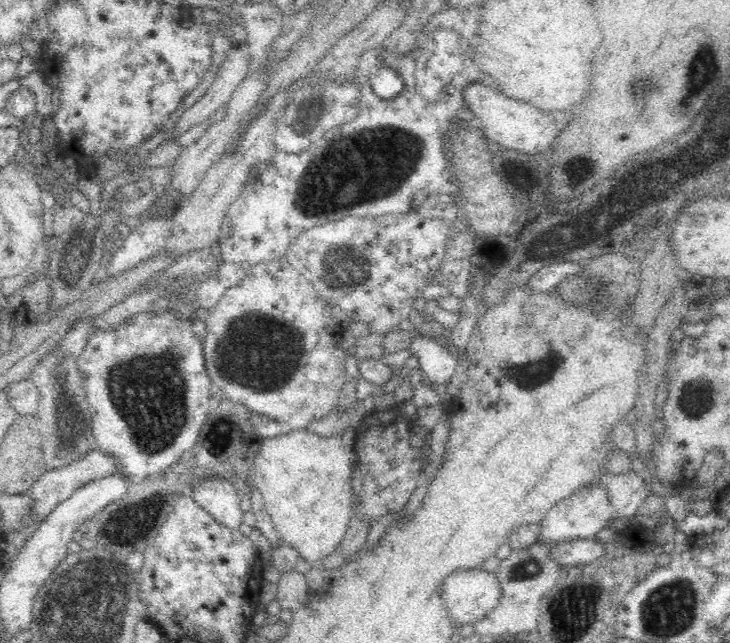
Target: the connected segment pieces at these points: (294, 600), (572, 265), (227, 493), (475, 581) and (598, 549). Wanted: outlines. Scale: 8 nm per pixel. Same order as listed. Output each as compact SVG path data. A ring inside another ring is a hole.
M295 569L283 573L277 585L275 604L284 610L294 611L297 608L303 607L309 595L308 590L311 590L306 585L304 575Z
M587 261L554 263L542 268L532 279L526 280L533 292L552 292L564 279L579 274Z
M202 478L194 486L193 498L200 508L208 511L208 514L226 528L239 528L243 520L243 511L240 507L241 489L239 489L231 480L226 478Z
M462 570L444 578L440 593L448 615L457 625L474 625L500 604L502 587L492 572Z
M602 538L576 539L551 546L550 557L558 561L560 566L576 566L580 564L590 564L598 560L606 550L606 545L598 542Z

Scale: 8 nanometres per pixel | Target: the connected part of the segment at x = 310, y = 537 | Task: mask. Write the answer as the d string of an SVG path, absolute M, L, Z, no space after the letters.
M292 428L275 436L257 441L250 464L249 482L262 495L265 511L275 524L284 543L296 549L299 558L314 566L331 566L330 555L339 548L348 528L352 512L352 462L355 460L355 429L345 428L341 433L323 437L307 429Z

